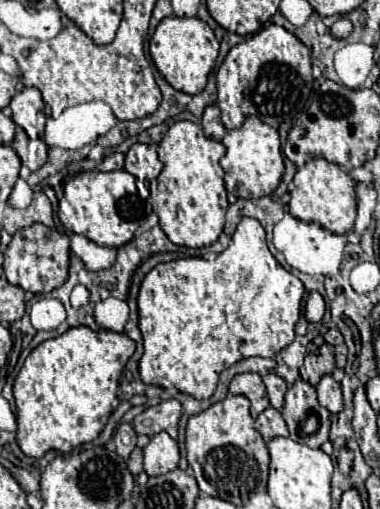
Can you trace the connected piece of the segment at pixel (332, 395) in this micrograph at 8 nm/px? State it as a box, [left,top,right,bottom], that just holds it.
[317,377,343,413]

